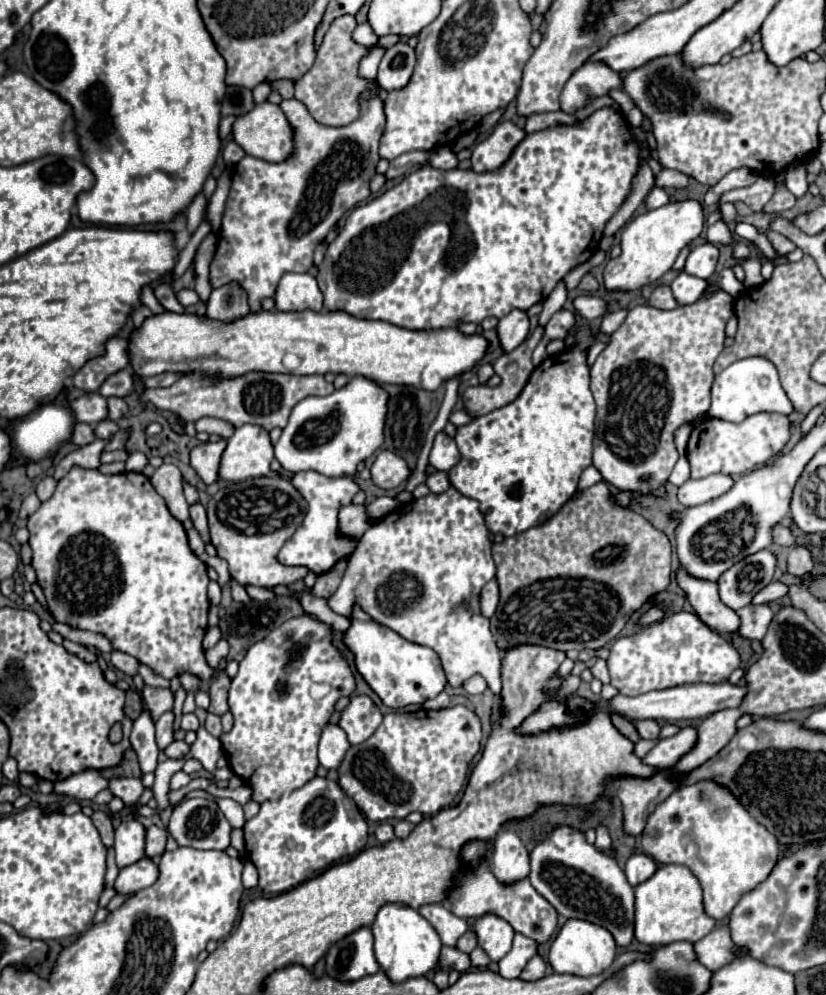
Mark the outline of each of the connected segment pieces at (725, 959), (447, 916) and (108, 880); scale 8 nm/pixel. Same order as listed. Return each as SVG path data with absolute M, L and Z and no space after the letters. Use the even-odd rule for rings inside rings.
M717 926L703 940L695 942L695 952L699 962L713 972L729 964L735 958L735 946L731 942L727 926Z
M425 904L419 908L419 914L437 930L437 934L445 946L455 946L457 940L469 930L467 920L457 918L443 904Z
M113 848L107 851L106 859L106 873L105 873L105 887L113 887L114 882L118 876L119 868L115 861L115 851Z

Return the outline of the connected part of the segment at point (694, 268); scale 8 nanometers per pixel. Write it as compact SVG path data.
M701 244L701 246L695 246L685 262L685 272L691 274L691 276L697 276L697 278L703 278L703 280L709 280L715 272L715 264L717 264L717 258L719 258L719 250L713 246L713 244Z

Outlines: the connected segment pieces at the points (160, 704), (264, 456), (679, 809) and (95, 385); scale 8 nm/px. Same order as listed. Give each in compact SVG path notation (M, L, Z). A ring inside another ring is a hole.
M143 686L143 702L147 704L153 720L157 720L163 712L173 708L173 694L169 688L153 688L153 686Z
M245 424L235 430L227 440L227 448L221 458L219 478L229 482L243 482L247 478L259 476L278 477L279 472L271 472L269 464L273 460L273 442L269 432L255 424Z
M699 780L695 784L681 786L667 800L663 800L647 818L641 846L645 854L651 856L655 862L683 864L693 872L703 888L705 912L715 920L725 920L737 900L769 876L779 858L777 838L763 824L755 822L755 818L751 818L751 814L747 814L743 806L739 806L739 800L731 794L731 790L711 780Z
M109 338L105 342L105 354L87 360L87 364L75 372L73 384L85 392L97 392L103 380L129 364L127 360L127 340Z

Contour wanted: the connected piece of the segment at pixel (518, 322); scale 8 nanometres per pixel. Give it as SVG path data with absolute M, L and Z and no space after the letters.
M513 310L497 324L497 336L503 352L515 350L529 334L529 318L523 310Z

